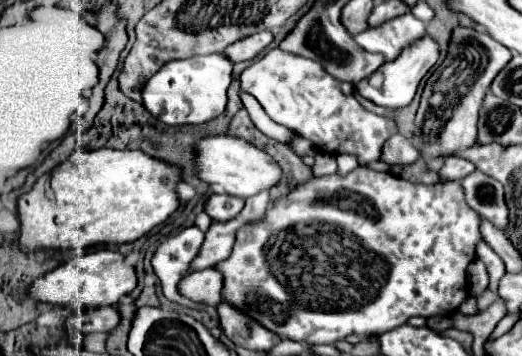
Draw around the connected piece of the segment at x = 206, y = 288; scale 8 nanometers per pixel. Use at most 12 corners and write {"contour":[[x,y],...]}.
{"contour":[[215,268],[181,280],[181,296],[217,308],[223,276]]}

